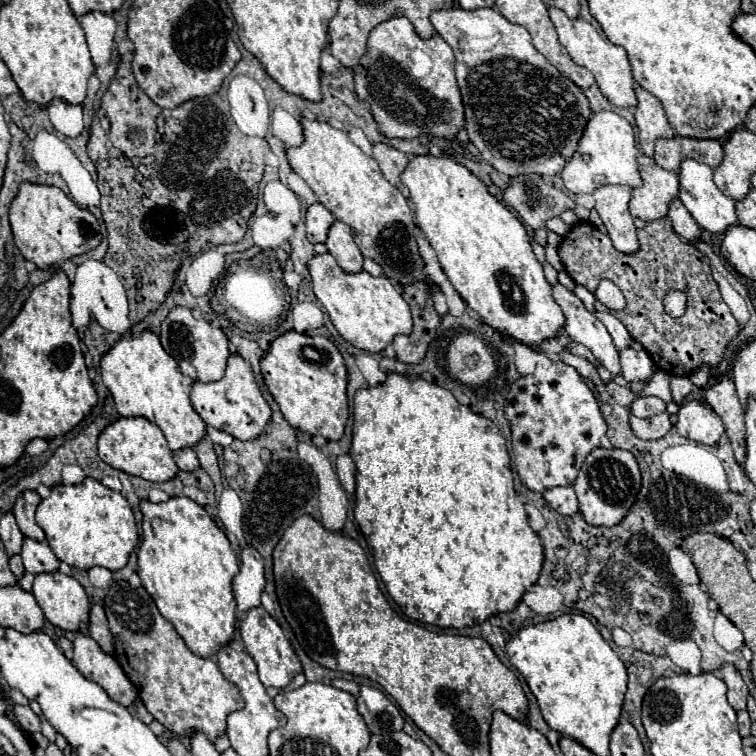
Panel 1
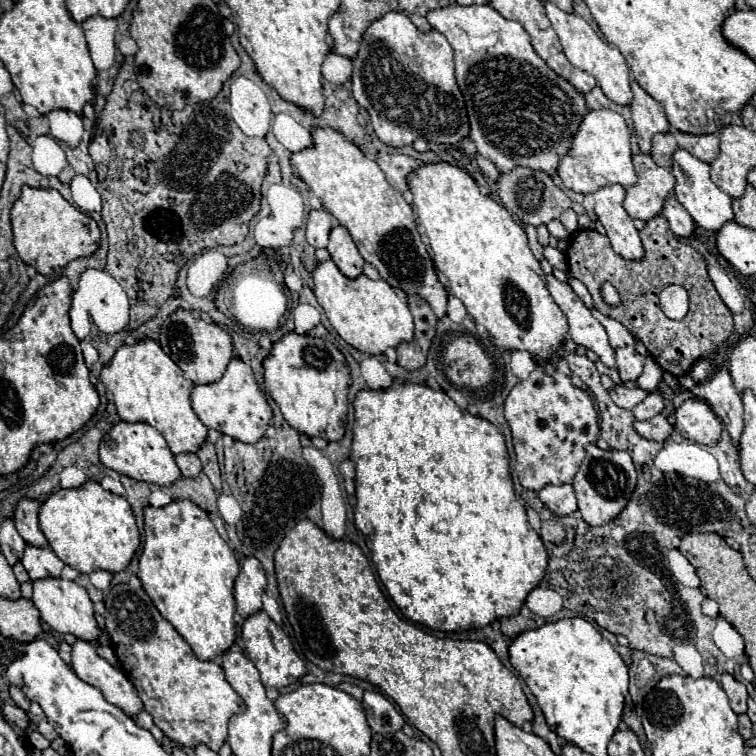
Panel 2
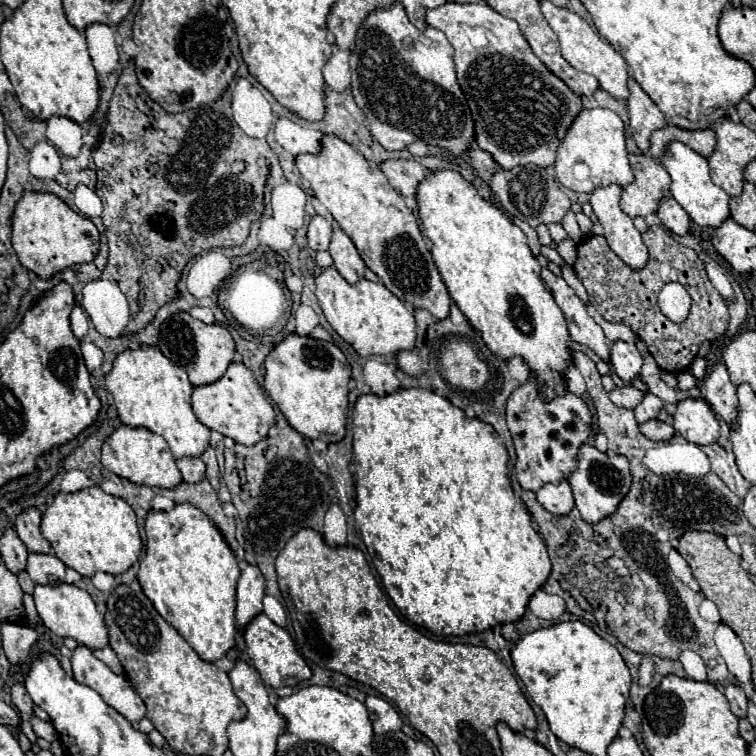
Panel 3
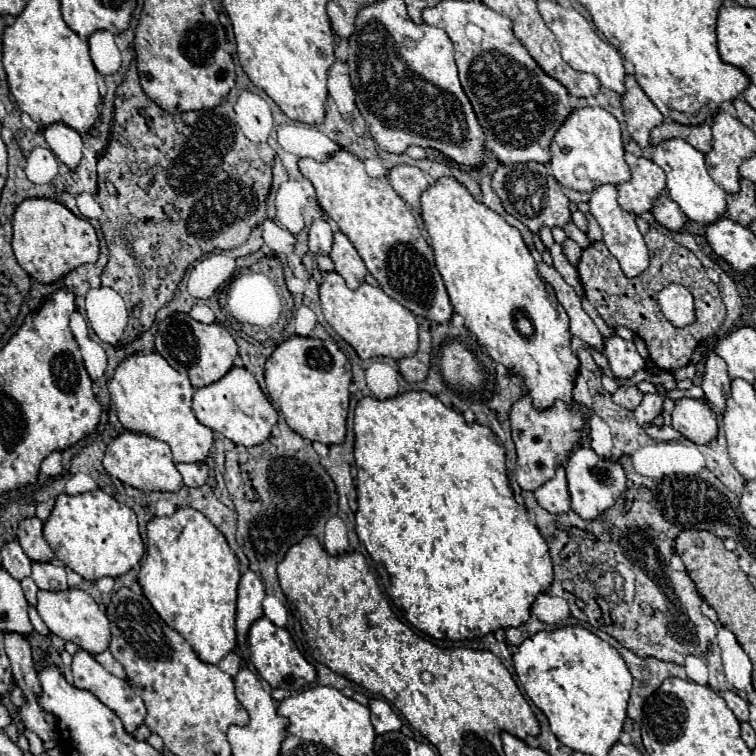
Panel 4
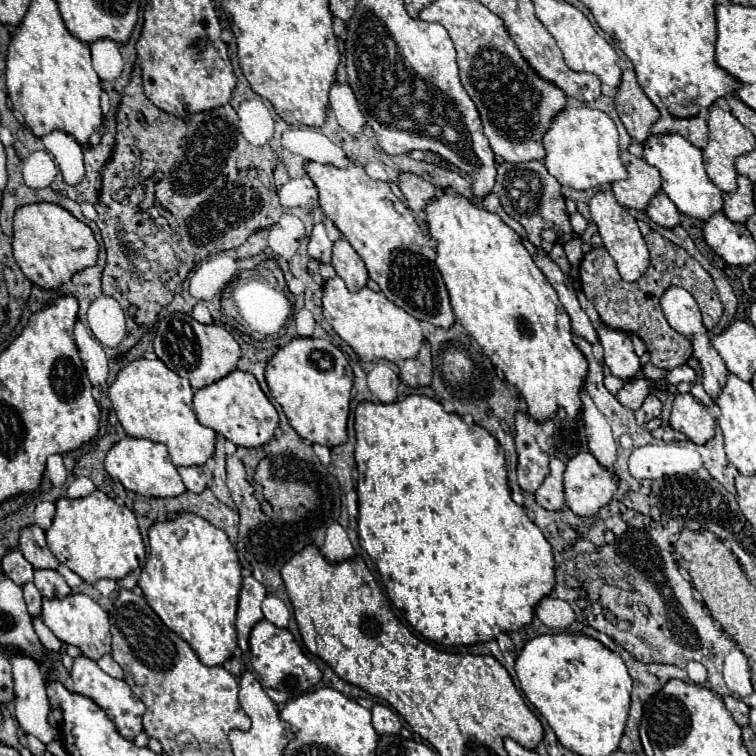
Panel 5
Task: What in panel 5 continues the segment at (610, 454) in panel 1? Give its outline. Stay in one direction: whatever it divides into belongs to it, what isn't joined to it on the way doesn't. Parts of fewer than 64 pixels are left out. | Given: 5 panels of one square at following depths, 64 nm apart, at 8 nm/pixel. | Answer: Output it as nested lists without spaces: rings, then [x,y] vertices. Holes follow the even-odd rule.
[[[580,452],[566,464],[564,496],[576,516],[594,516],[614,492],[616,476],[608,474],[590,452]]]

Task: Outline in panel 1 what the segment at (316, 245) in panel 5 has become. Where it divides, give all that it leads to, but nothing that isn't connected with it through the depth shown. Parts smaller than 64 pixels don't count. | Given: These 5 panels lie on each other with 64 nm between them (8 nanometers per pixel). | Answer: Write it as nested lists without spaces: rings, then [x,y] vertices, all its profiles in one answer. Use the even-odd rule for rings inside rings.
[[[322,204],[308,206],[308,212],[306,212],[306,238],[312,244],[326,242],[328,230],[334,224],[334,220],[336,218],[332,216],[332,212],[328,208],[324,208]]]

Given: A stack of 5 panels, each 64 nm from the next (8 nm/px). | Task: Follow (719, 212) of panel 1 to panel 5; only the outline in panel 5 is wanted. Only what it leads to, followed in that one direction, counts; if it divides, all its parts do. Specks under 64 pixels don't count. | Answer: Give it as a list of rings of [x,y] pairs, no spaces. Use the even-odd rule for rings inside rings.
[[[650,134],[642,146],[644,146],[644,160],[660,170],[662,190],[676,204],[680,212],[692,218],[708,220],[714,212],[722,208],[722,192],[708,178],[704,164],[702,164],[700,148],[690,144],[680,134],[658,134],[658,136]]]

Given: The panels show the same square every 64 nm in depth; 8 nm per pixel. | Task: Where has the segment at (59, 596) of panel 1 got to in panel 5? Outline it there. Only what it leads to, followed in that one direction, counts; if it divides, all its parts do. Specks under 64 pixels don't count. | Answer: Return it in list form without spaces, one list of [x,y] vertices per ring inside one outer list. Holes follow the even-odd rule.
[[[68,594],[62,600],[44,600],[42,602],[42,622],[66,644],[72,644],[76,648],[80,648],[80,652],[84,656],[88,656],[90,660],[100,660],[104,654],[110,654],[110,642],[112,642],[112,634],[110,634],[110,622],[108,622],[108,614],[104,612],[104,608],[94,602],[92,598],[88,598],[86,594]]]

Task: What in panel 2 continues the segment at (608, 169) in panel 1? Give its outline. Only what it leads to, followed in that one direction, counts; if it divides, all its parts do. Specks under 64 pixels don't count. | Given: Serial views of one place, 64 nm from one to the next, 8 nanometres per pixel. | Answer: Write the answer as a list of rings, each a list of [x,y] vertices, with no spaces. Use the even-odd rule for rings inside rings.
[[[608,108],[588,110],[578,126],[578,132],[572,138],[572,146],[566,156],[560,158],[558,176],[562,184],[574,192],[588,194],[610,184],[622,184],[624,188],[636,184],[636,174],[632,168],[630,152],[630,130],[624,118]]]

